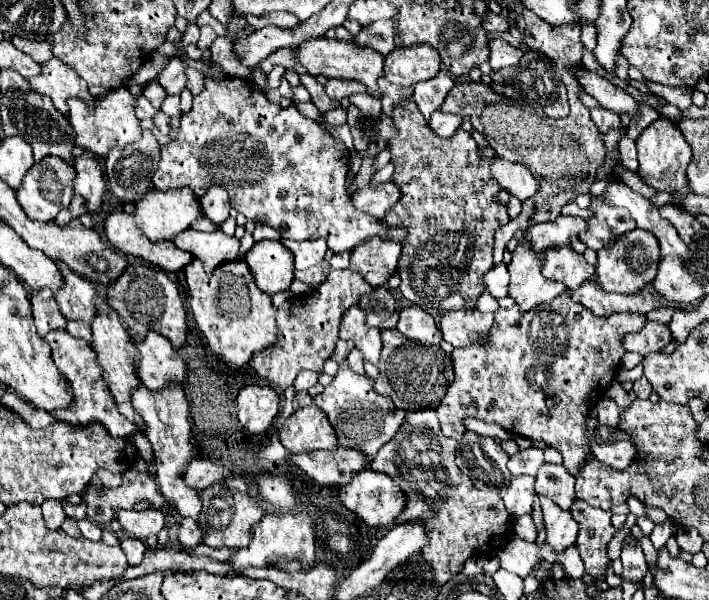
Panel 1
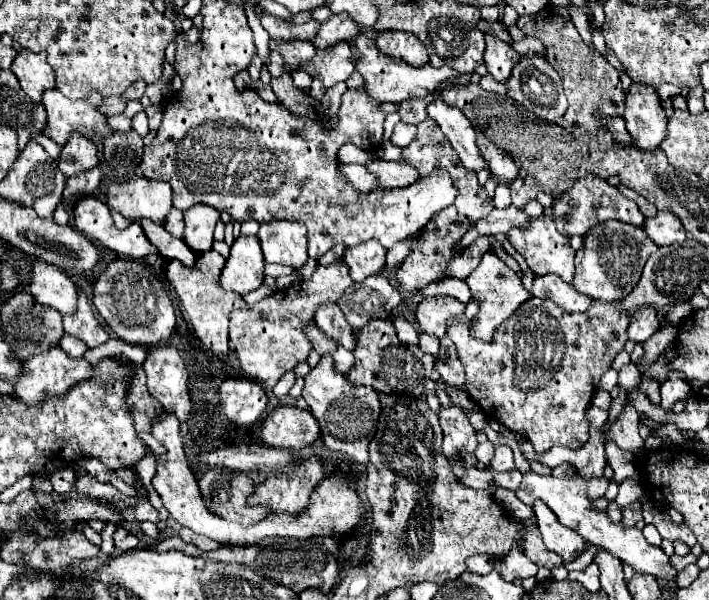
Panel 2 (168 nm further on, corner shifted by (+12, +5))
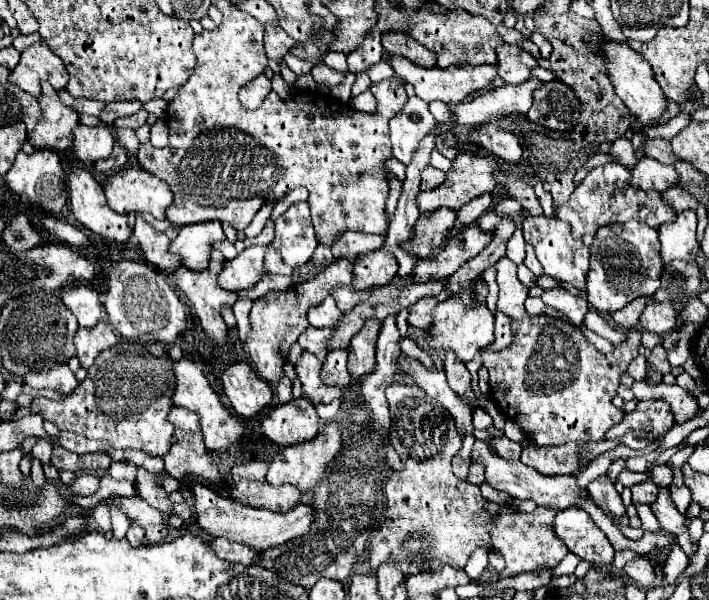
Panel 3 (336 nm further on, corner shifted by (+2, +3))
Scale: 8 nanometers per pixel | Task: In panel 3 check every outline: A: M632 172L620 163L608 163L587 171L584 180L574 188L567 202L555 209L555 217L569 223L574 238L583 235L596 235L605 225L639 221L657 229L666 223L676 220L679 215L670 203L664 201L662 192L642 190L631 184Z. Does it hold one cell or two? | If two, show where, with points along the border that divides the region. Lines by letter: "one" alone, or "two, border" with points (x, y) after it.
A: one

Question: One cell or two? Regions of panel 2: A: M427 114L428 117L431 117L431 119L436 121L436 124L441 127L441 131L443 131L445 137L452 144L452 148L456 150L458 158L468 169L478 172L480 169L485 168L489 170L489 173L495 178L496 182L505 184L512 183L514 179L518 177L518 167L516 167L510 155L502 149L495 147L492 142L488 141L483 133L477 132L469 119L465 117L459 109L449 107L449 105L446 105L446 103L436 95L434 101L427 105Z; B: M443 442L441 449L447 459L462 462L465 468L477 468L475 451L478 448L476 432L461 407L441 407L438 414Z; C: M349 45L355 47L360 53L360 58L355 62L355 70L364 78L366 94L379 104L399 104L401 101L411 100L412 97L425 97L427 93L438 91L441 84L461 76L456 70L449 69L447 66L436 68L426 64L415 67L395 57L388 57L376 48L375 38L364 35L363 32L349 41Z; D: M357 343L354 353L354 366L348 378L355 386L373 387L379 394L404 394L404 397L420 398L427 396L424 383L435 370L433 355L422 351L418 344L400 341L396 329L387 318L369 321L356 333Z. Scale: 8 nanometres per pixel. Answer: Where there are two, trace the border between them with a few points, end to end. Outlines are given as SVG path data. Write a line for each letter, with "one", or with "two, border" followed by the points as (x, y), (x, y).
A: two, border (477, 132), (475, 142), (479, 155), (486, 163), (486, 168)
B: one
C: one
D: one

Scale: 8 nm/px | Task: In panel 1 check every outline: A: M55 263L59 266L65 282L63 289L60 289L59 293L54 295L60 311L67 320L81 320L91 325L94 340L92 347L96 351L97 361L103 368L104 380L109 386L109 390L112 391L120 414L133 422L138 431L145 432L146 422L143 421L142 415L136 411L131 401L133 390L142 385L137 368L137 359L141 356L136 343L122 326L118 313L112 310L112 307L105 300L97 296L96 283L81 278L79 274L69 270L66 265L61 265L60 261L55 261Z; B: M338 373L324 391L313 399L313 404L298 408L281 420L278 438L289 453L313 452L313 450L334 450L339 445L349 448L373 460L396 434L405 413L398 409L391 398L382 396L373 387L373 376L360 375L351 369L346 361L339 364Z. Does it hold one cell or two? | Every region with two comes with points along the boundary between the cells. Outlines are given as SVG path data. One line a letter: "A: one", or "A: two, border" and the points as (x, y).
A: two, border (97, 297), (94, 299), (94, 303), (98, 311), (91, 320), (91, 324)
B: two, border (313, 403), (325, 413), (327, 420), (332, 426), (338, 445)

